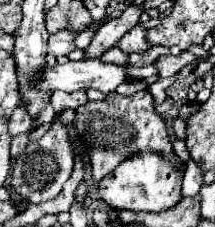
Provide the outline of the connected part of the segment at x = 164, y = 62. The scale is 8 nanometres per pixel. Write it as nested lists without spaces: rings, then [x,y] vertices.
[[[183,51],[181,55],[161,55],[161,57],[157,57],[155,59],[155,67],[157,67],[157,71],[159,71],[159,77],[171,77],[171,75],[175,75],[177,71],[181,71],[187,63],[191,63],[195,59],[195,55],[193,53],[189,53],[189,51]]]

